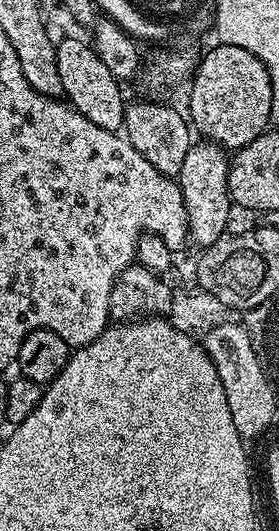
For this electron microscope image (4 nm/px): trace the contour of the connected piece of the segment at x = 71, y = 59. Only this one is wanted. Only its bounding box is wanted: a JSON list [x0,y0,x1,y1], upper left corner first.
[56,37,126,133]

